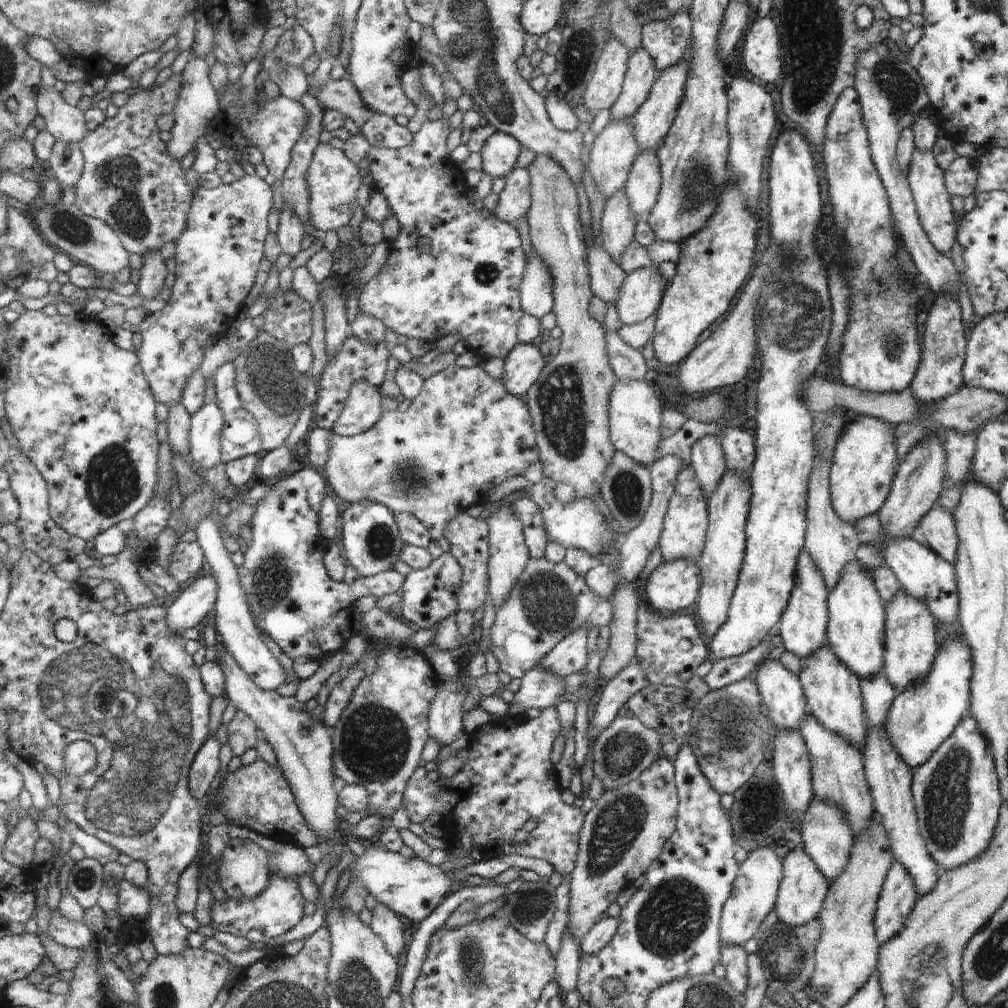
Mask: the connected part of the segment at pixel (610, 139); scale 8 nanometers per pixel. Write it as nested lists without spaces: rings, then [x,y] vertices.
[[[632,118],[630,120],[612,120],[606,126],[606,130],[596,138],[592,145],[589,170],[595,179],[595,184],[606,199],[616,196],[618,192],[627,188],[634,164],[637,162],[638,156],[641,155],[641,150]]]

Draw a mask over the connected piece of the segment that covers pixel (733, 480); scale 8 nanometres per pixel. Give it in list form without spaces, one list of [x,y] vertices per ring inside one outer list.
[[[727,469],[722,474],[716,490],[709,496],[710,526],[705,550],[700,556],[701,590],[697,611],[702,628],[709,638],[714,638],[722,624],[728,622],[734,588],[737,588],[736,584],[740,582],[742,564],[745,560],[744,526],[748,523],[751,499],[751,480],[742,480]]]

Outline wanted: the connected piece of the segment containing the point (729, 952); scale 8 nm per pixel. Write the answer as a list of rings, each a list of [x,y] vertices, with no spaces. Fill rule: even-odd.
[[[721,944],[721,964],[726,970],[725,978],[743,998],[748,986],[748,953],[742,946]]]

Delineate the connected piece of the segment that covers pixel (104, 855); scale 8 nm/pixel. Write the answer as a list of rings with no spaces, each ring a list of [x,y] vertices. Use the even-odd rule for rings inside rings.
[[[67,820],[66,829],[76,842],[80,842],[80,844],[86,848],[88,856],[96,858],[96,860],[102,862],[104,866],[108,866],[108,864],[112,864],[112,862],[118,862],[121,851],[115,846],[104,842],[101,838],[98,838],[98,836],[88,834],[88,832],[82,830],[73,820]]]

